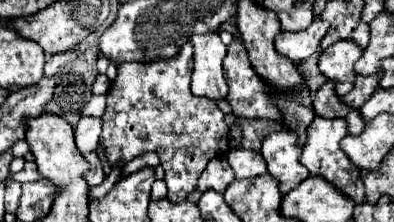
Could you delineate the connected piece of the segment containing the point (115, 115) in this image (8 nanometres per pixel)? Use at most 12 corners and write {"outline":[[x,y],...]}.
{"outline":[[192,43],[124,63],[100,147],[126,165],[154,151],[168,201],[230,149],[224,113],[194,97]]}

